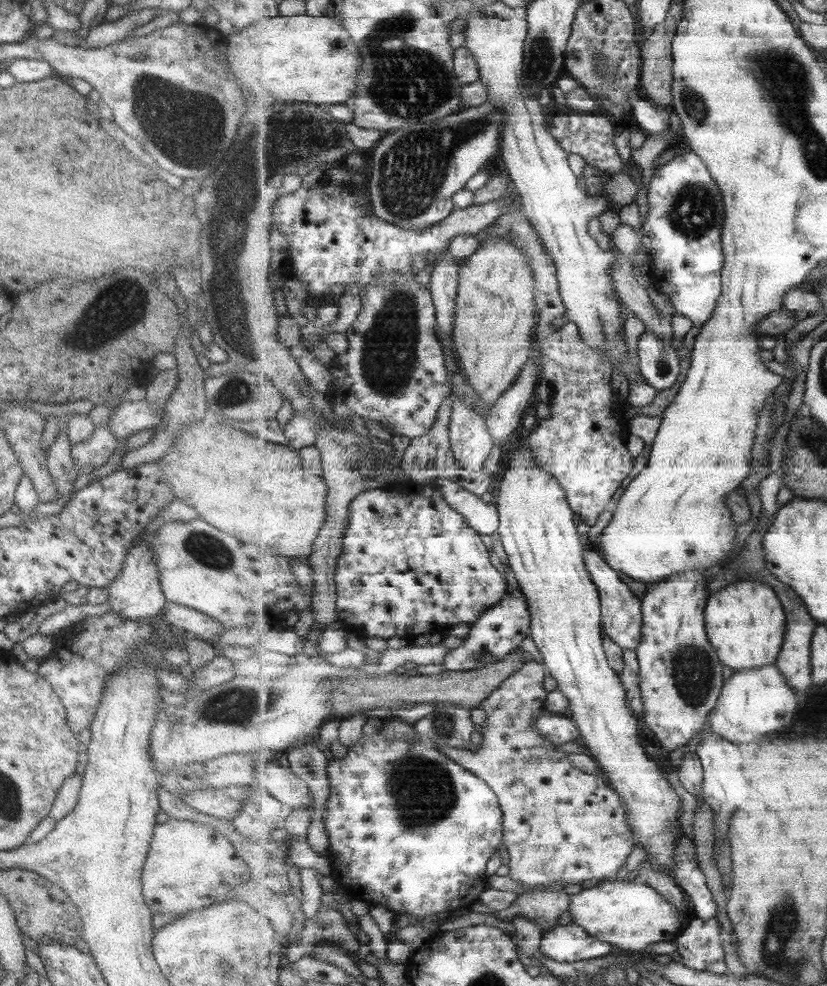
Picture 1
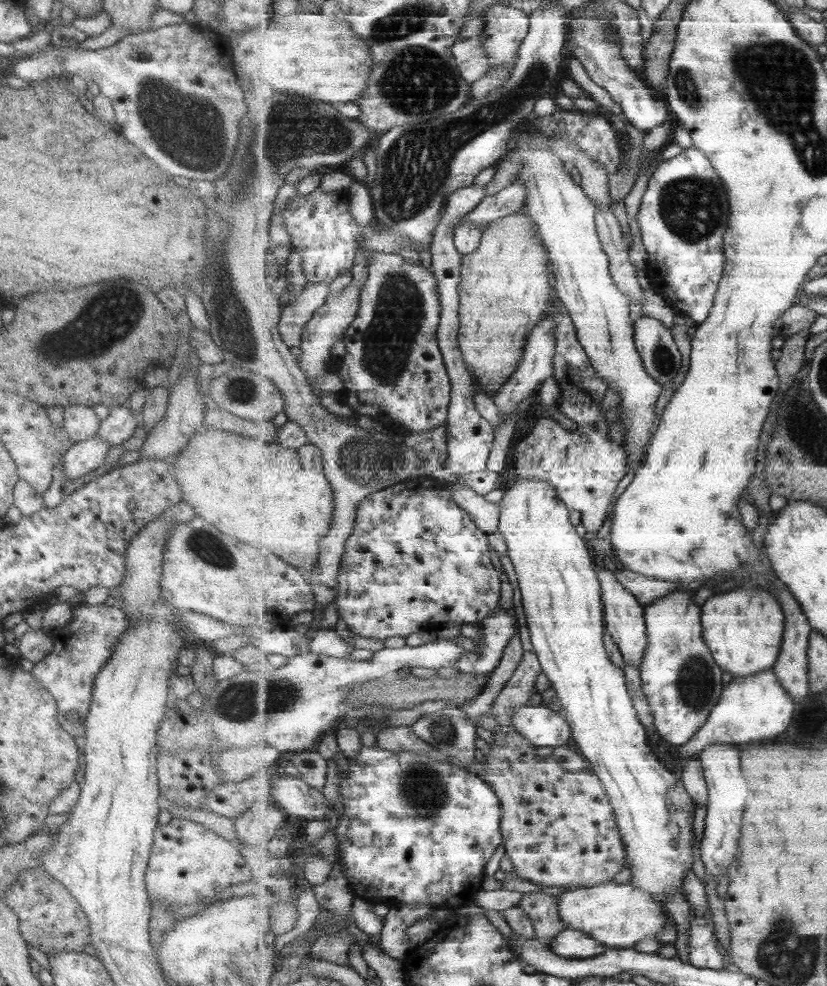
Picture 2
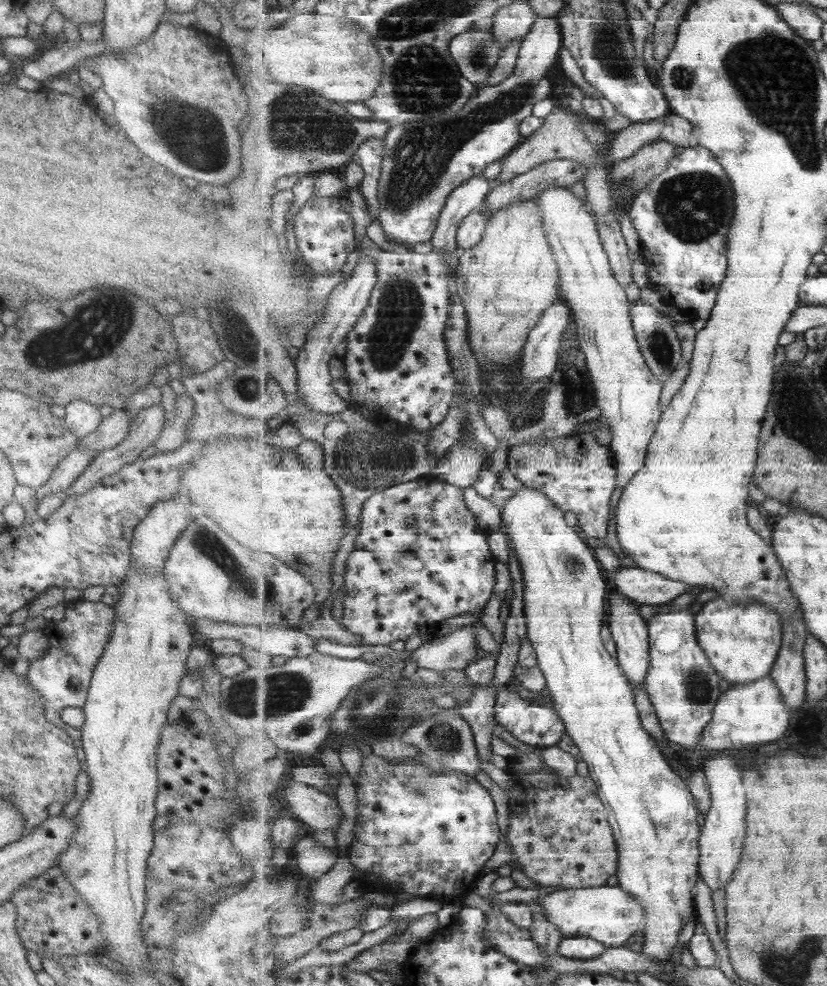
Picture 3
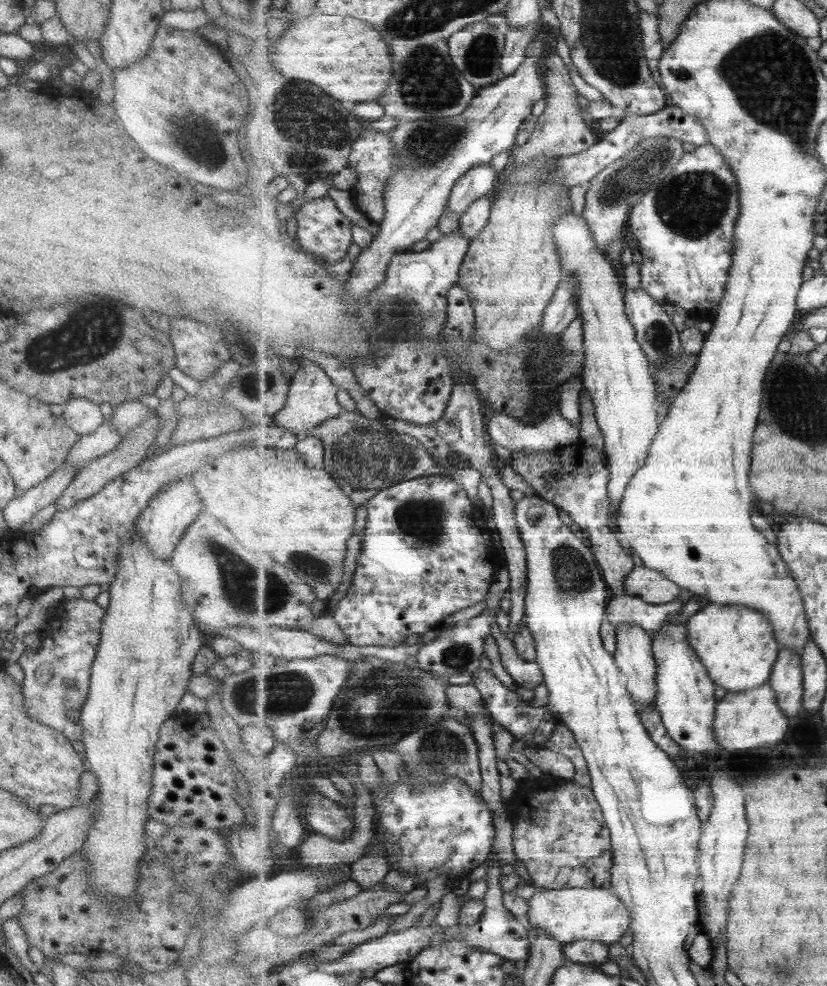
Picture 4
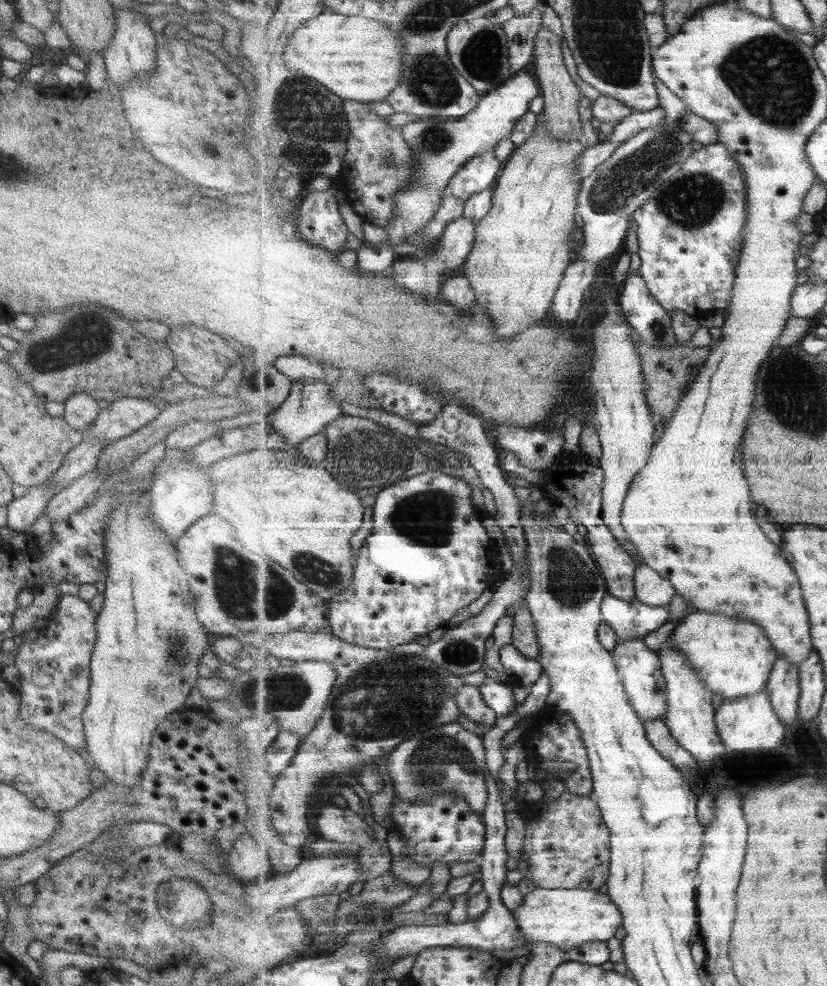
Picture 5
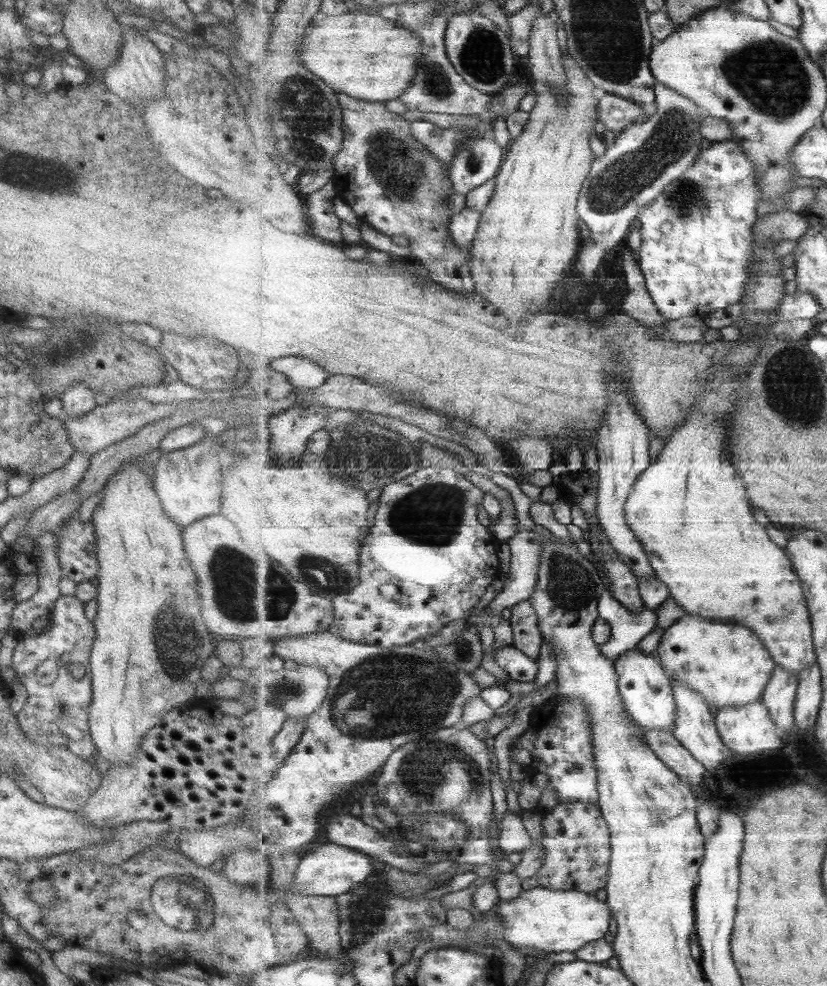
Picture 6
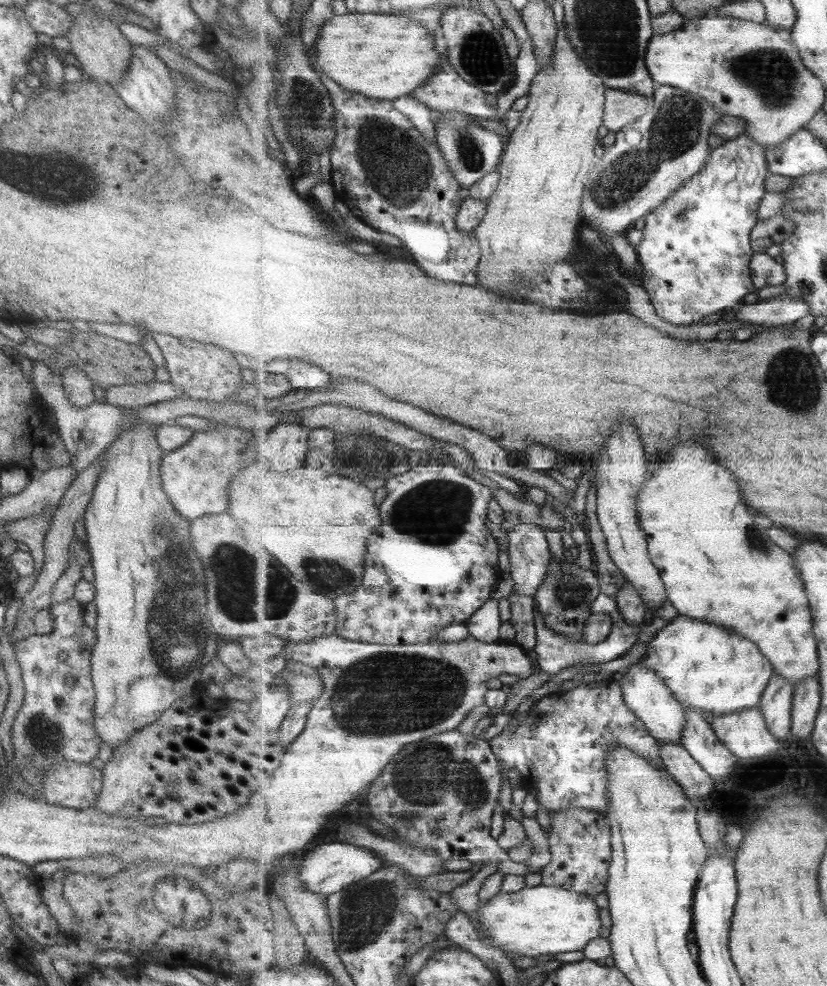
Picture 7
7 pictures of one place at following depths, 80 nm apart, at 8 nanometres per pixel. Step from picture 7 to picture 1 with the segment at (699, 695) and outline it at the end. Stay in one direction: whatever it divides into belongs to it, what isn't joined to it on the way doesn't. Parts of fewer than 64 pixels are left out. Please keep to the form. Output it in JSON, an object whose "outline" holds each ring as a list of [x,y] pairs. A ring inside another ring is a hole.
{"outline":[[[732,583],[710,596],[705,610],[708,637],[721,662],[734,672],[776,664],[788,631],[788,618],[777,594],[768,584]]]}

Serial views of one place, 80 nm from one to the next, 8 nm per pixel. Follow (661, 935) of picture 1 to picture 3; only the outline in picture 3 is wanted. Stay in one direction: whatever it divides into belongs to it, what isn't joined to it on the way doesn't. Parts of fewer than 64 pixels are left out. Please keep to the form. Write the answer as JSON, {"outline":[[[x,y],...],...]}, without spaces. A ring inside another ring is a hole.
{"outline":[[[601,886],[578,889],[552,889],[538,899],[544,915],[558,926],[564,938],[583,936],[602,942],[607,948],[625,944],[635,932],[642,932],[645,920],[644,904],[620,886]]]}

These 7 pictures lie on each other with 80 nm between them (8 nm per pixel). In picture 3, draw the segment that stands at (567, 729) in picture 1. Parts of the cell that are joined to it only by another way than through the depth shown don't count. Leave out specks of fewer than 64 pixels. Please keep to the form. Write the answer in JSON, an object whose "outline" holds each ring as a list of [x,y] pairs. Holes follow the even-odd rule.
{"outline":[[[507,686],[499,688],[499,693],[496,694],[495,710],[498,724],[526,745],[552,747],[557,745],[567,733],[566,722],[561,720],[560,714],[554,708],[547,705],[535,705],[525,695],[511,692]]]}

